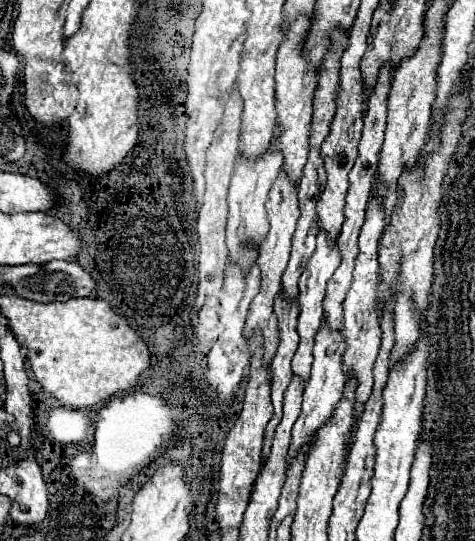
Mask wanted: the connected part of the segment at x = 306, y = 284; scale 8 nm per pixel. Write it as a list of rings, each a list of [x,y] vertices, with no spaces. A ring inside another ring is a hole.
[[[320,230],[318,232],[318,242],[316,242],[316,250],[310,258],[310,262],[306,264],[306,270],[302,272],[300,278],[300,316],[298,316],[298,334],[300,334],[300,346],[292,358],[292,370],[294,374],[298,374],[304,382],[310,378],[310,364],[312,364],[312,346],[314,346],[314,334],[322,324],[322,298],[326,296],[326,282],[332,278],[332,274],[336,272],[336,268],[340,266],[340,250],[334,238],[334,244],[328,244],[326,232]]]

